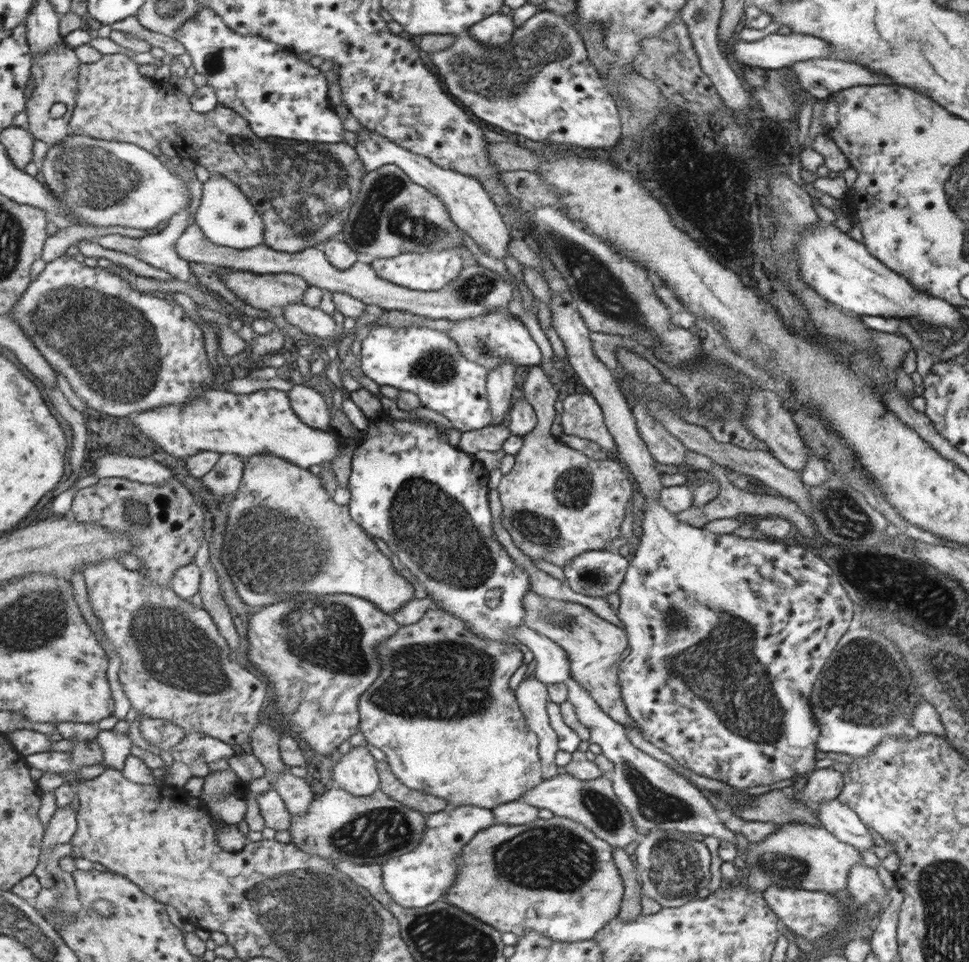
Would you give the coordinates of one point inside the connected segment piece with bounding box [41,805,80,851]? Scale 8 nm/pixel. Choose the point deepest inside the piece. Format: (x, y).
(63, 825)

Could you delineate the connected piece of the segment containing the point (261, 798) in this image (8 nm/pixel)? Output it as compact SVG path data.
M271 788L262 795L255 795L255 798L267 827L273 828L275 831L290 830L292 814L283 797L275 789Z

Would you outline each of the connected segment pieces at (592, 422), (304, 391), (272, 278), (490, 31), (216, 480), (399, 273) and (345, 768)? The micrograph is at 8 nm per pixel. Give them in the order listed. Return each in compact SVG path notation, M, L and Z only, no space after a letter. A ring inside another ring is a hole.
M573 393L562 400L562 432L589 439L614 454L615 444L606 429L602 410L589 393Z
M295 382L295 386L288 392L294 413L307 426L329 431L331 429L331 413L329 404L317 390L307 384Z
M220 268L218 270L221 274L221 279L225 281L231 291L235 292L235 295L239 296L239 299L243 299L245 303L249 303L249 305L253 305L253 307L263 311L273 310L275 307L283 310L287 305L293 304L301 305L303 298L305 298L305 292L310 286L307 280L297 274L255 274L231 268Z
M497 11L497 14L490 14L483 21L472 25L467 32L482 45L489 47L501 45L508 41L514 30L512 13L503 14Z
M222 455L220 462L215 465L215 468L213 468L209 474L206 474L201 478L203 480L203 485L213 492L213 494L218 496L219 500L222 500L223 496L236 494L244 477L245 465L243 459L237 455Z
M453 249L441 252L405 252L397 257L365 261L373 268L378 278L387 280L408 290L421 290L425 292L429 292L429 290L441 290L443 285L447 285L449 281L454 281L461 274L461 258L459 258L459 252Z
M366 745L351 748L351 750L343 755L338 756L335 763L333 778L339 783L341 789L347 790L355 796L369 796L377 791L377 772L375 772L375 760L373 756L366 750Z

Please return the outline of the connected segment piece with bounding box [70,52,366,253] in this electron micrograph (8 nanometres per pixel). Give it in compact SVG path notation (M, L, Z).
M115 53L110 55L102 55L102 57L93 63L82 64L80 68L80 90L77 97L76 109L74 110L70 128L75 134L89 134L93 138L109 139L110 141L125 142L144 146L149 152L161 156L161 142L168 140L173 146L179 158L188 158L193 162L201 164L209 174L224 174L229 180L232 180L247 196L255 206L257 212L262 216L265 223L265 241L266 244L277 251L287 253L297 253L312 247L318 247L321 244L329 243L333 238L341 237L345 224L350 216L351 209L356 204L357 191L360 187L360 181L364 178L366 170L362 165L360 158L357 156L356 147L349 146L347 143L322 143L309 141L296 141L284 139L281 137L259 137L250 126L248 118L242 117L236 110L233 110L226 105L215 106L214 109L199 113L191 109L189 96L185 92L178 90L175 85L170 83L158 83L155 78L145 77L139 72L139 64L133 61L130 53Z

